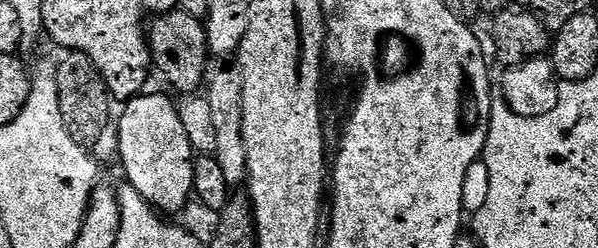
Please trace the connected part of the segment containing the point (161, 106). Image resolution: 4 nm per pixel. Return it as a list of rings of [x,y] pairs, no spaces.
[[[143,93],[125,103],[122,115],[117,115],[118,147],[121,158],[121,173],[125,181],[140,192],[145,202],[166,216],[174,216],[186,206],[186,201],[195,193],[194,163],[196,153],[190,146],[188,135],[178,115],[175,99],[162,94]]]

